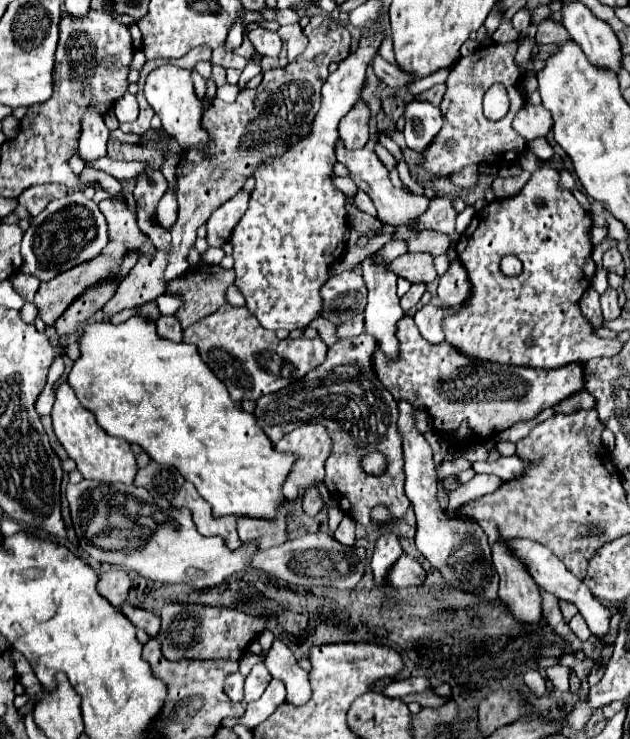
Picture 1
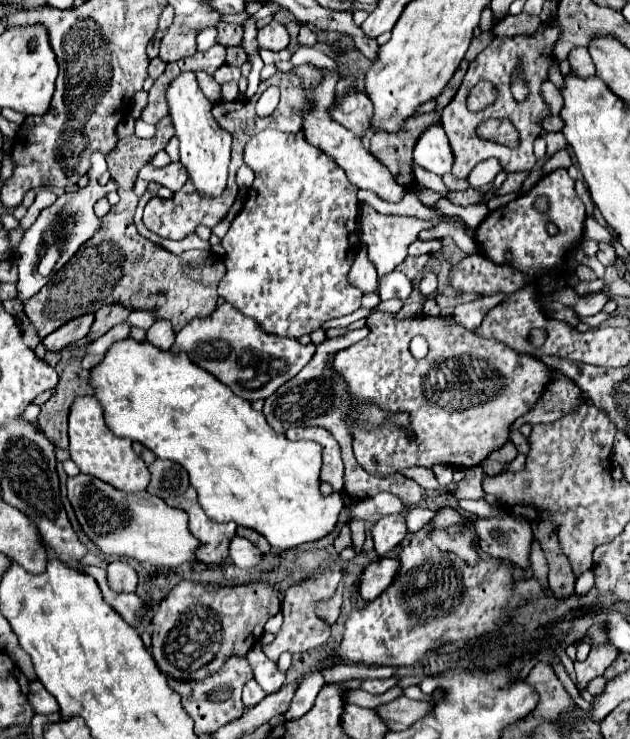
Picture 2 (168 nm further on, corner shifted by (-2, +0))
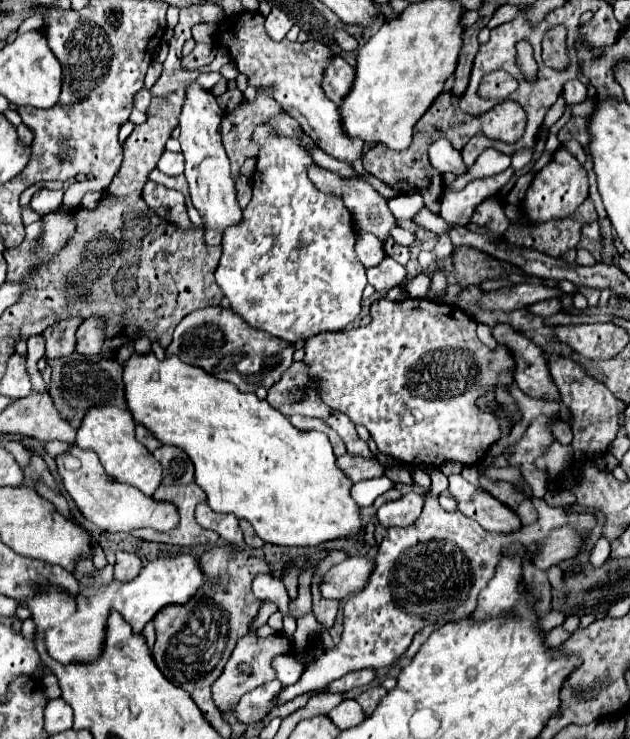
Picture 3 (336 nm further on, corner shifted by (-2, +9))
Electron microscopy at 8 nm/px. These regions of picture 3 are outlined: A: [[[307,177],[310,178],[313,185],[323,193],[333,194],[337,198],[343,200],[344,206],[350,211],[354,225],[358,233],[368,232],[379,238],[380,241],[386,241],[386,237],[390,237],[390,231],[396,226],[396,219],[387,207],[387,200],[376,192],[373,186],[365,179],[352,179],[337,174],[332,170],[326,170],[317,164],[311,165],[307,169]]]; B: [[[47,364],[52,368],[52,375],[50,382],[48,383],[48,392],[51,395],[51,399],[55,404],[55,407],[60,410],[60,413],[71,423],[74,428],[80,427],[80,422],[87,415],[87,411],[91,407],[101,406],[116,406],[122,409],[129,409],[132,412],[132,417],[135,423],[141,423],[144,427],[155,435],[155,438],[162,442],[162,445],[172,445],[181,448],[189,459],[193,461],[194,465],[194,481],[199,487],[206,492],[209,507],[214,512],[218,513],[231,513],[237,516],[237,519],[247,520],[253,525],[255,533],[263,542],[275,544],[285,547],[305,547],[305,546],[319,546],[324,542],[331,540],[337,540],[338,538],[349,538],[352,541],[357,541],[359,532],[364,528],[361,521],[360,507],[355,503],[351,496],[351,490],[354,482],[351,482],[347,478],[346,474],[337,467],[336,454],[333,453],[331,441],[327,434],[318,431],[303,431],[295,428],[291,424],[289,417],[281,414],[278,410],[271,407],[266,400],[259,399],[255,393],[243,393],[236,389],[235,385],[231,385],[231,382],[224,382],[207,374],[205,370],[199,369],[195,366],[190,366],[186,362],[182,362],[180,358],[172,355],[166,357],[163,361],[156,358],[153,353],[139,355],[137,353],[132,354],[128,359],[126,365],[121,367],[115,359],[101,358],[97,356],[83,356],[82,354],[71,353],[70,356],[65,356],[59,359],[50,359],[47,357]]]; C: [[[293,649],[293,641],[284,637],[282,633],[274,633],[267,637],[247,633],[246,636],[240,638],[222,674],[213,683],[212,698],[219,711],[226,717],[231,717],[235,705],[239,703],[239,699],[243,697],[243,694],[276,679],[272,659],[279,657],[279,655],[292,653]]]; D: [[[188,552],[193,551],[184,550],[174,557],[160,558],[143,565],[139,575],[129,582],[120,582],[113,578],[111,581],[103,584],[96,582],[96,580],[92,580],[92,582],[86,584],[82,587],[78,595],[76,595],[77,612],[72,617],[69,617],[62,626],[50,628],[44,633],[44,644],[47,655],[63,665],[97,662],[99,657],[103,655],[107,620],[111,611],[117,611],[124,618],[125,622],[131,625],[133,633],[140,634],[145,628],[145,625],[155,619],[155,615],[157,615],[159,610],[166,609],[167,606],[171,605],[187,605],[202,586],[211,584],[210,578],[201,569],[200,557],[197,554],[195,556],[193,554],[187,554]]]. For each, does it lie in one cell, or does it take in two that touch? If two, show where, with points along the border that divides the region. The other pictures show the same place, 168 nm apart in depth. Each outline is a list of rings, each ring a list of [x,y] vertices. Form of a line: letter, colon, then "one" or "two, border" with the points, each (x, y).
A: one
B: two, border (124, 367), (122, 369), (122, 381), (128, 408)
C: one
D: one

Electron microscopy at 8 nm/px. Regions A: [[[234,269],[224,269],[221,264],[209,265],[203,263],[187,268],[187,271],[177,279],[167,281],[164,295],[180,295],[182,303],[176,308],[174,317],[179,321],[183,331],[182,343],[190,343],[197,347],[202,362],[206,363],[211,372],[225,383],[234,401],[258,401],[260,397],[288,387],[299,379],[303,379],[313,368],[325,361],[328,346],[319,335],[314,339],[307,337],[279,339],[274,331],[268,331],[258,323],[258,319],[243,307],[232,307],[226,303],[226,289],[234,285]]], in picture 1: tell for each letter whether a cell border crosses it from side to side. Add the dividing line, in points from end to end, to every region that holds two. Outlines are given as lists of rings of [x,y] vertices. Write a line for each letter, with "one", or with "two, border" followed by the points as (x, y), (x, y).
A: two, border (225, 303), (215, 312), (193, 322), (184, 330)

